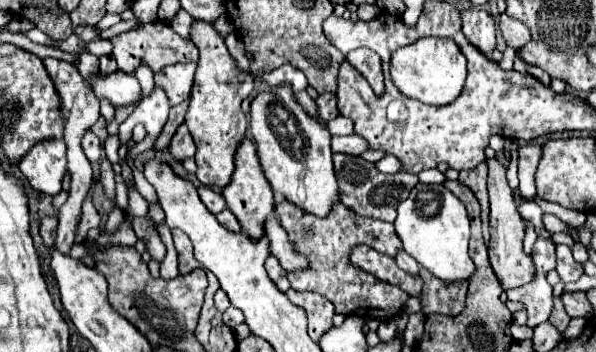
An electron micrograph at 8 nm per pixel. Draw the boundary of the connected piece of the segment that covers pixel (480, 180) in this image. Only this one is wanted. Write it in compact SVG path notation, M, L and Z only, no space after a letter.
M481 162L477 168L461 170L459 182L469 186L481 204L481 220L483 220L483 238L489 242L489 200L487 200L487 162Z

